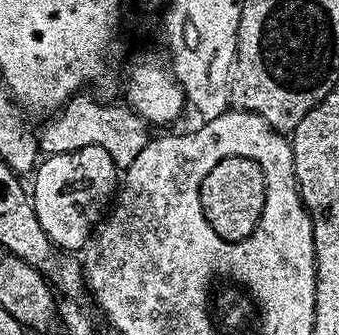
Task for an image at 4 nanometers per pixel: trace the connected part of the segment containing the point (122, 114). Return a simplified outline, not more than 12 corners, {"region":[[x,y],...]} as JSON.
{"region":[[77,93],[38,140],[48,156],[100,145],[124,171],[151,138],[126,105]]}

